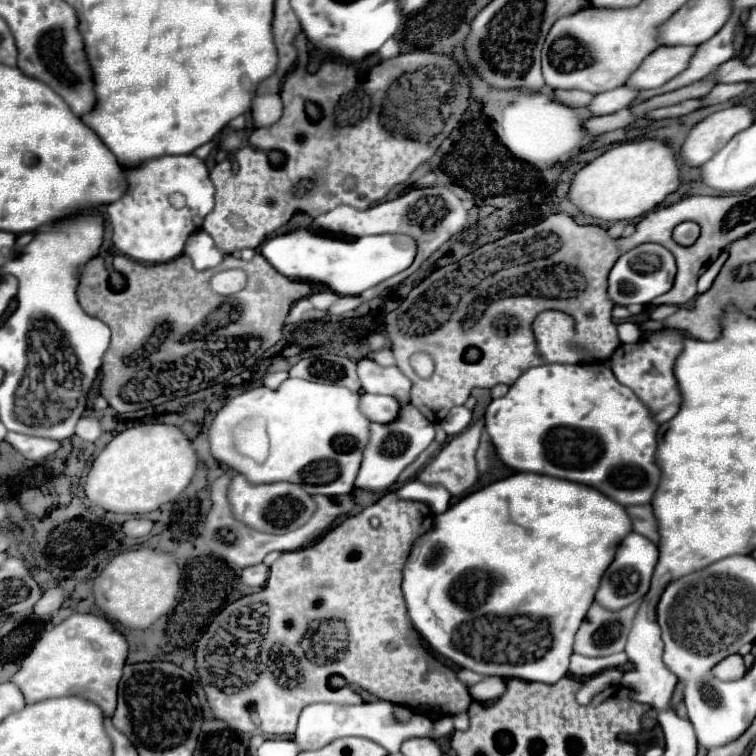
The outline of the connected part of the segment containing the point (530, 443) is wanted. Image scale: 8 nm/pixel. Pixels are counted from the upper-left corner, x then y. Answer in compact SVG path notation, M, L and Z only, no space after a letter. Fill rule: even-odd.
M594 362L594 364L544 364L544 366L536 366L526 370L514 386L510 386L508 394L502 398L496 398L490 402L490 406L486 408L486 430L496 446L496 456L510 468L518 470L518 472L536 472L536 474L546 474L546 476L554 476L554 478L564 478L570 482L580 482L586 486L592 486L596 490L600 490L602 494L610 496L612 500L616 500L622 506L634 506L634 504L650 504L654 498L654 492L658 488L660 482L660 468L656 464L656 432L658 432L658 424L654 422L650 410L636 398L636 394L622 386L616 376L612 374L610 368L606 368L602 362Z

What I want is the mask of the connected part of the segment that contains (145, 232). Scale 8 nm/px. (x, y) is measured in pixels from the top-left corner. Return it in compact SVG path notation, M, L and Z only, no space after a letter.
M194 154L160 156L136 168L124 168L124 176L128 190L106 208L114 246L136 262L160 264L178 258L188 236L202 228L202 220L214 208L214 184L204 160Z

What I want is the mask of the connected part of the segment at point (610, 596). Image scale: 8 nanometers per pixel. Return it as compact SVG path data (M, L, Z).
M628 534L622 544L616 550L616 558L610 564L610 568L606 570L602 584L596 592L596 602L602 604L608 610L620 610L640 598L644 598L644 594L650 588L650 578L654 572L654 566L658 562L658 548L654 542L650 542L648 538L644 538L642 534Z

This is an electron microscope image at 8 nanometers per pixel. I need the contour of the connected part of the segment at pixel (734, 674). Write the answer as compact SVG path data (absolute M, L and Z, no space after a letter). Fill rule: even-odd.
M734 654L734 656L724 658L712 672L720 680L738 680L738 678L742 678L742 674L746 674L746 666L744 666L742 656Z

